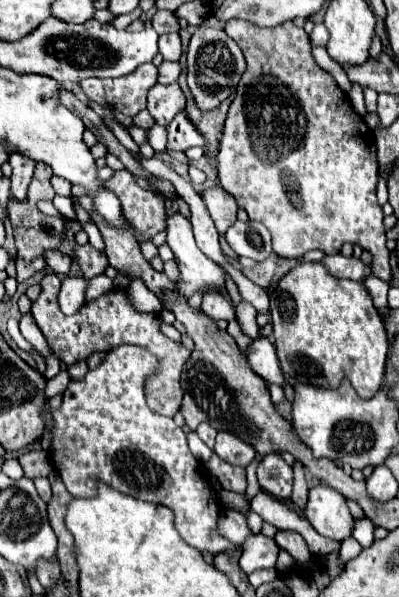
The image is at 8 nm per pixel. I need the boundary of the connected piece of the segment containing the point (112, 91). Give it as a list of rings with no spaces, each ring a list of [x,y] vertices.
[[[144,63],[132,75],[118,79],[84,79],[80,85],[88,99],[106,107],[116,107],[120,113],[134,117],[146,109],[146,93],[158,81],[154,63]]]

